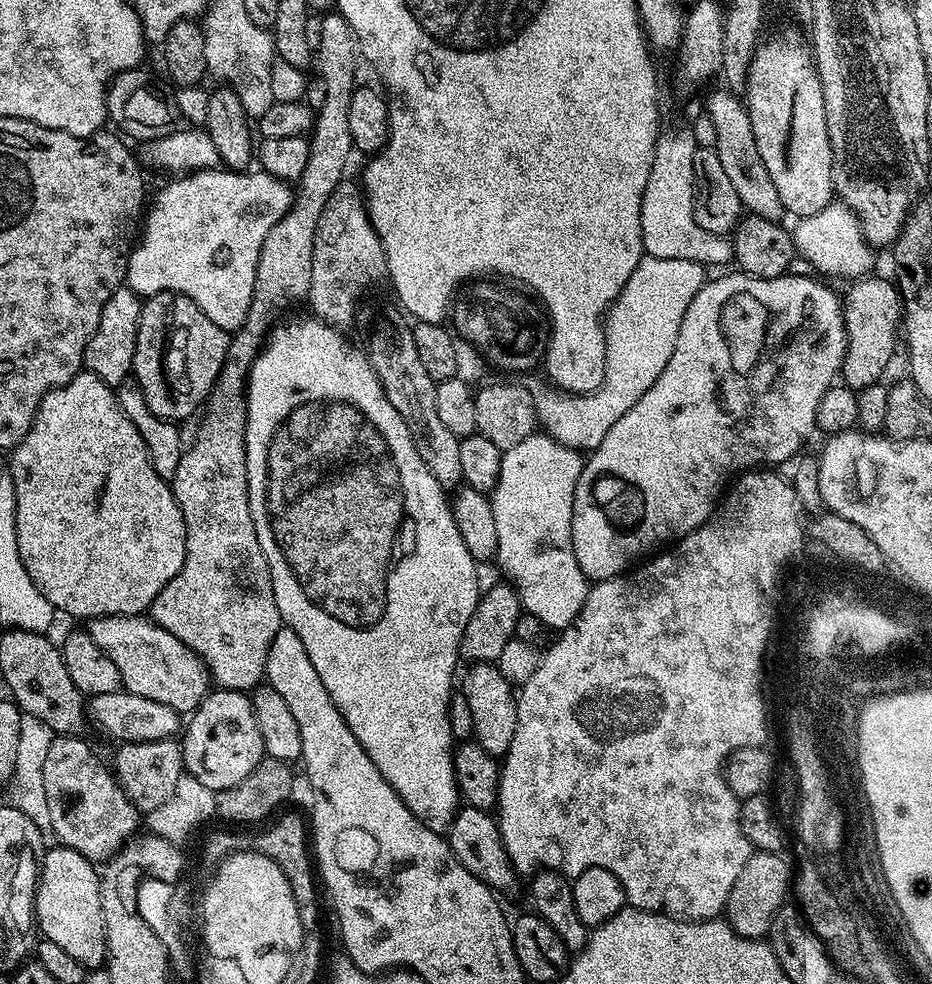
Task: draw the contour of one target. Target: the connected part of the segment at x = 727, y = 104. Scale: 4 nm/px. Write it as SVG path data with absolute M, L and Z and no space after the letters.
M735 91L712 92L708 96L706 115L714 122L714 131L718 133L715 150L722 161L722 167L734 186L738 198L742 202L745 213L761 216L777 222L785 219L786 213L782 206L782 198L778 198L770 174L766 171L766 162L762 162L762 154L758 154L758 146L754 142L754 130L748 117L748 110L743 99L740 100Z

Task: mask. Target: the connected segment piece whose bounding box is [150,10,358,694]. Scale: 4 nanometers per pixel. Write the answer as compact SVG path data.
M332 10L320 16L322 22L322 42L314 50L314 68L320 71L320 84L324 87L324 97L320 100L320 110L315 113L315 123L310 131L310 162L302 170L294 188L294 199L288 213L280 219L278 226L266 234L262 250L258 254L256 285L252 291L252 304L248 308L248 317L242 327L231 337L228 346L228 359L225 360L216 387L208 394L206 407L199 417L200 429L196 432L196 441L185 447L178 462L178 470L170 481L172 493L176 496L178 506L184 510L186 522L186 558L182 570L154 598L150 609L150 619L162 630L170 630L178 642L182 642L208 667L211 679L219 687L233 688L236 692L251 693L265 679L264 667L270 654L270 642L282 626L278 614L278 602L274 602L272 576L268 572L268 560L258 546L258 534L254 530L254 518L250 514L248 501L248 475L246 474L246 446L244 431L248 421L248 402L246 385L248 375L256 361L257 354L269 335L270 329L277 323L280 311L288 303L296 304L307 301L312 277L312 251L316 228L320 224L320 215L332 192L345 179L344 171L348 168L348 155L353 155L350 138L350 98L358 87L356 80L356 60L358 61L358 41L352 33L352 27L339 12Z

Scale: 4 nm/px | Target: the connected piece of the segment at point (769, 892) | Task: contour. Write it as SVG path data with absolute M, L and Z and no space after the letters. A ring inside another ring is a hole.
M753 851L750 858L746 858L746 866L738 874L738 879L730 890L730 898L726 905L726 919L732 929L751 940L767 937L770 922L780 908L785 907L790 896L790 885L794 880L793 869L788 869L785 857L779 852Z

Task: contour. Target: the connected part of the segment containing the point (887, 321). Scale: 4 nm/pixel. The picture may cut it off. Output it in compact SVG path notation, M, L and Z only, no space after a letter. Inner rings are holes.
M878 274L867 275L848 286L848 293L842 296L847 336L842 380L849 388L859 390L885 379L884 371L896 352L896 335L902 332L902 292Z

